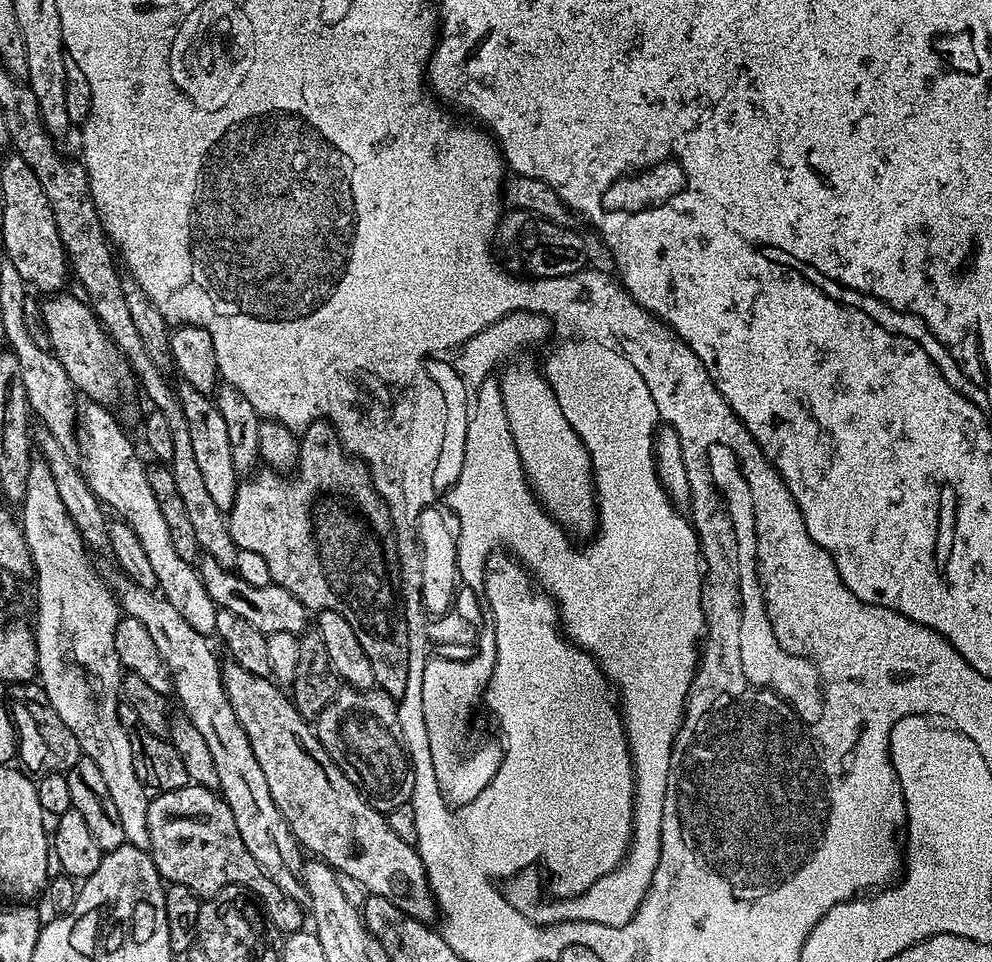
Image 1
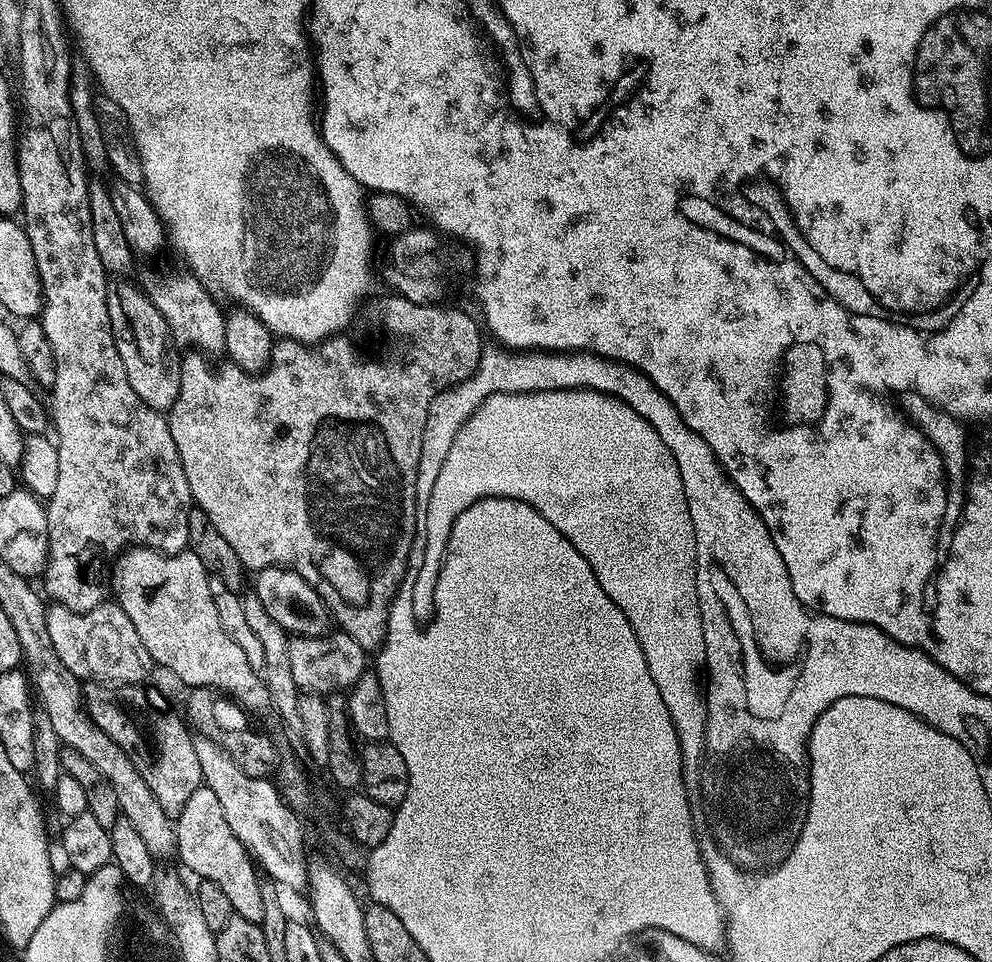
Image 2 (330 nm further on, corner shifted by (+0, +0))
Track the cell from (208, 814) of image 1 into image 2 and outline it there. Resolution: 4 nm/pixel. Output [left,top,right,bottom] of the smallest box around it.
[174,786,266,925]

